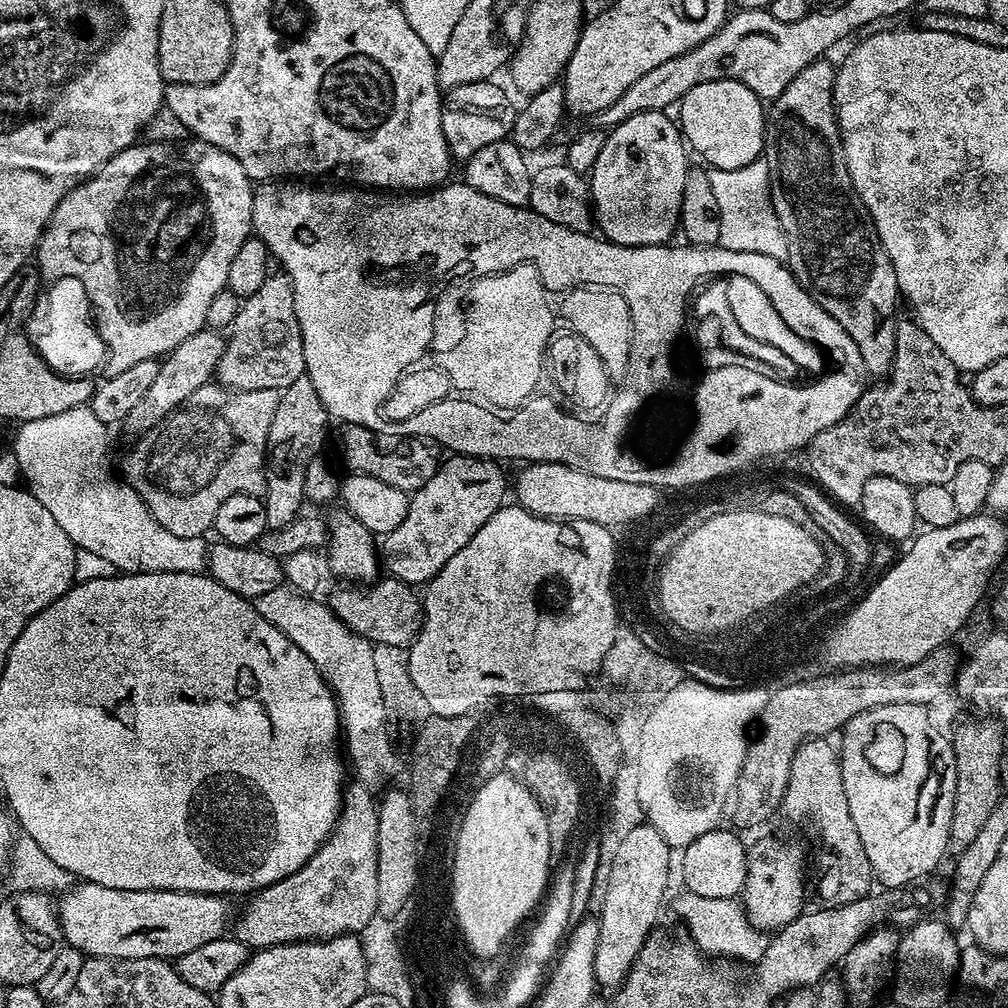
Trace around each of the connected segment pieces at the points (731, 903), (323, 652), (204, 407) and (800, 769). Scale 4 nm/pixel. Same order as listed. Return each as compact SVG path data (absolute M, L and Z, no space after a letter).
M687 890L680 892L671 897L670 908L672 904L673 912L686 924L690 932L689 939L701 952L724 960L738 958L744 964L756 963L764 956L769 937L749 922L743 905L737 899L705 898Z
M281 586L262 594L254 603L266 622L278 626L278 630L282 630L282 634L286 634L286 638L290 638L290 642L298 646L310 662L314 662L320 676L331 688L340 713L342 740L348 743L354 776L364 780L368 788L383 789L396 752L388 745L390 720L374 666L374 645L348 629L323 599L316 599L320 598Z
M214 382L205 384L183 408L171 412L161 424L155 424L137 439L140 441L124 456L124 483L140 495L150 514L154 514L170 534L178 534L178 538L204 536L212 528L218 506L222 506L226 498L234 498L234 494L263 497L268 435L277 399L278 392L274 389L237 392Z
M824 738L808 740L794 754L794 762L790 762L790 782L786 786L786 794L782 805L782 813L794 824L798 820L812 820L812 832L816 835L816 853L810 856L810 872L816 875L816 892L820 895L821 905L833 908L846 906L846 902L858 902L858 898L869 895L874 888L874 877L870 858L866 858L866 850L862 850L862 838L858 838L858 826L854 826L854 818L850 818L850 806L846 802L846 790L842 786L842 770L837 749L828 745Z

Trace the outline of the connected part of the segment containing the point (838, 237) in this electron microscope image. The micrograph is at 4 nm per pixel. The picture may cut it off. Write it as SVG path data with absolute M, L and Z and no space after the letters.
M821 58L806 66L778 98L771 101L766 112L764 126L764 151L762 159L769 166L773 208L784 231L789 250L787 265L810 298L850 334L858 354L862 354L865 373L872 378L887 376L892 368L892 358L896 349L895 319L888 320L896 312L896 300L900 287L894 274L894 266L880 245L874 222L866 206L858 198L850 182L850 174L844 165L840 147L840 130L836 126L836 107L832 101L832 91L836 81L836 68Z

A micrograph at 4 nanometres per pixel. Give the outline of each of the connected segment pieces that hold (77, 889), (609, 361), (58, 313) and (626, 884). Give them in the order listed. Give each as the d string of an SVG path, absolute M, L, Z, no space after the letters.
M78 882L63 893L58 900L58 915L62 940L67 947L76 948L91 958L158 958L175 961L190 950L198 950L206 942L214 942L225 935L229 927L228 904L222 896L206 896L197 892L175 892L174 890L114 890L110 886L98 886L87 882Z
M579 285L569 289L561 300L567 327L594 347L611 377L623 377L627 373L629 352L632 349L632 319L629 306L620 292L614 288Z
M59 276L53 281L47 296L46 293L44 296L50 320L41 326L38 338L35 337L35 349L47 367L61 377L82 378L91 375L90 372L103 365L107 348L92 321L91 304L85 287L82 282L69 276Z
M643 822L627 829L616 844L612 865L608 868L608 885L604 888L604 901L598 911L598 951L594 953L594 974L601 989L615 990L632 969L642 946L657 927L660 907L665 907L668 892L668 863L673 853L668 843L654 830L654 826Z

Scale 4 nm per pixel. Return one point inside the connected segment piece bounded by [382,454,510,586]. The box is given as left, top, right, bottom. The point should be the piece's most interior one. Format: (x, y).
(466, 491)

